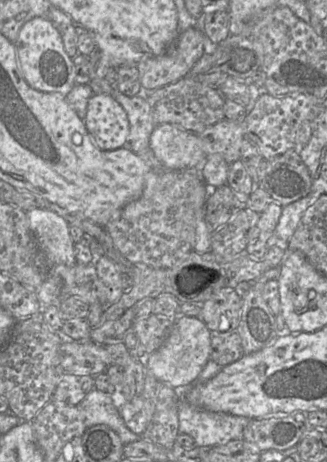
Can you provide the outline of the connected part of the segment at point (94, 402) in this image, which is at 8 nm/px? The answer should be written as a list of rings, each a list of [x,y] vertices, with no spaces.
[[[97,389],[90,391],[77,405],[83,414],[87,427],[103,424],[113,429],[120,437],[123,444],[137,441],[140,435],[132,432],[125,424],[119,413],[121,400],[116,394],[107,394]]]

